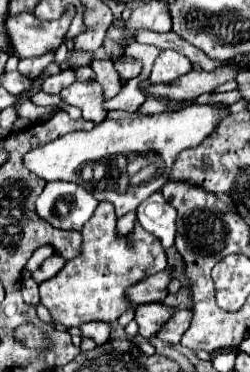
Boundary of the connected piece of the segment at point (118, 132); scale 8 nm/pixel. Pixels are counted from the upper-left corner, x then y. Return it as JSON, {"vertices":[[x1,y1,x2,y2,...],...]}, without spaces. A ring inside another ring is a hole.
{"vertices":[[209,103,209,105,187,105,179,111,145,115,145,117,127,117,121,121,105,121,95,125,91,131,77,131,59,137,45,147,29,151,25,159,25,167,33,171,37,177,45,181,71,181,81,187,87,187,99,201,111,201,115,205,117,217,135,211,149,195,161,191,161,187,169,181,171,167,177,155,185,149,197,147,207,139,217,123,229,117,229,107,225,103],[135,161,139,171,133,175,129,167]]}

